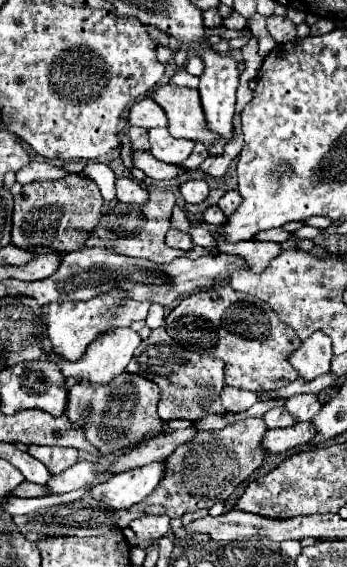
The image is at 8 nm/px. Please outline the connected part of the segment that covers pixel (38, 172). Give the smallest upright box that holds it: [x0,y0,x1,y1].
[16,161,68,185]

